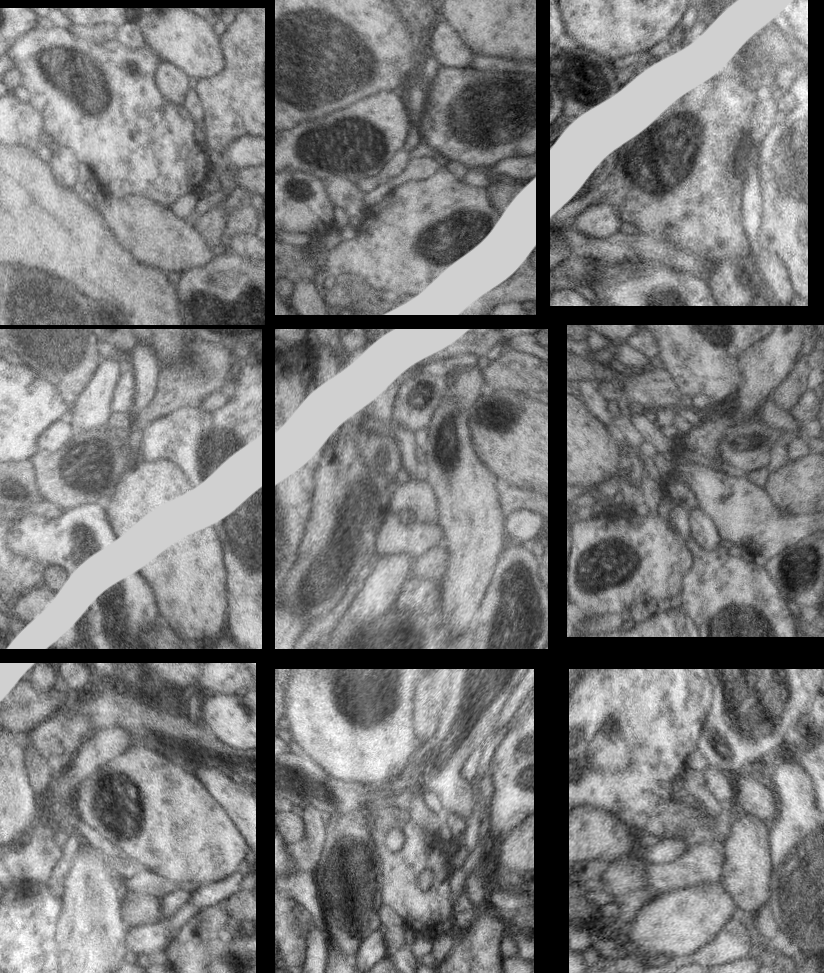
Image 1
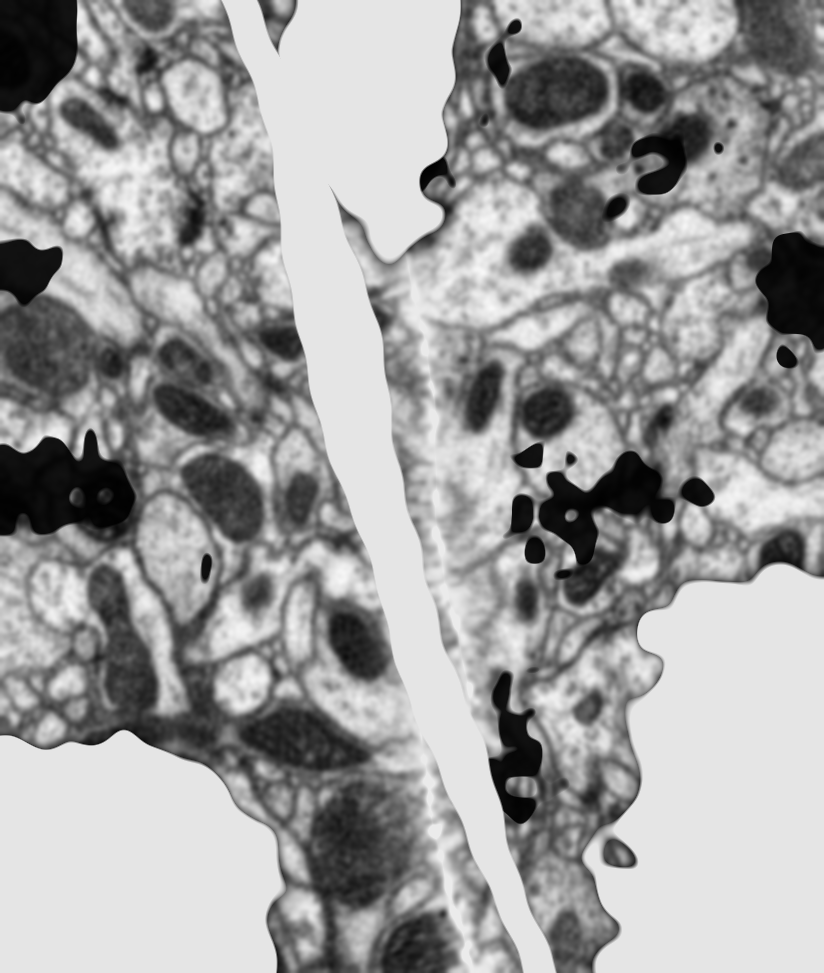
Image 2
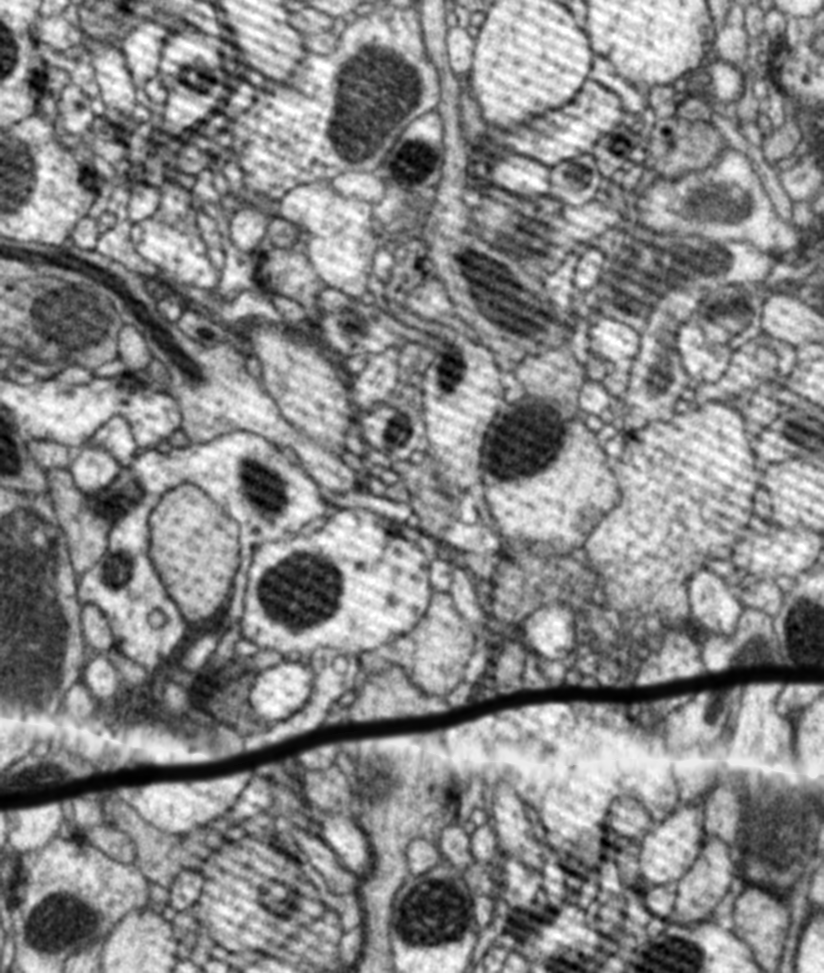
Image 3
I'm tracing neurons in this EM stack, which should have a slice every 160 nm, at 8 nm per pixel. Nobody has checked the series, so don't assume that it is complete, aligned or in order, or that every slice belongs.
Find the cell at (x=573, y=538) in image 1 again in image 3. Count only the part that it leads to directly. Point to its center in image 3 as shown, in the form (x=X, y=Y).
(x=551, y=631)

